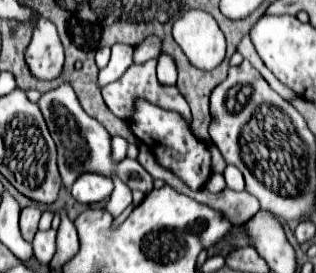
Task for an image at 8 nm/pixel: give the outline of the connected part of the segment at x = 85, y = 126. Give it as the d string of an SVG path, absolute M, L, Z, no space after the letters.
M60 85L54 91L48 91L40 97L38 101L44 119L48 123L48 129L52 133L52 139L58 147L58 171L62 177L62 185L70 189L72 183L82 175L82 173L102 173L106 177L118 177L122 179L132 191L138 189L142 193L150 193L154 189L154 179L152 175L136 161L136 159L122 159L114 161L112 157L112 137L108 131L90 115L84 113L84 109L78 103L76 93L72 91L70 85Z

